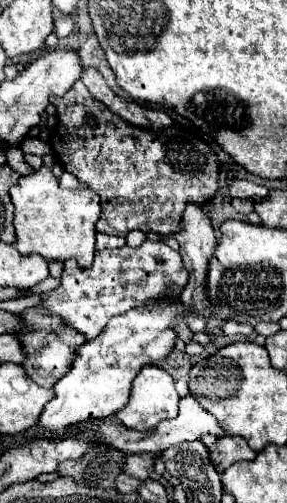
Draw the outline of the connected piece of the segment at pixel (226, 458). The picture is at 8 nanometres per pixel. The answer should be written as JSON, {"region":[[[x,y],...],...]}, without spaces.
{"region":[[[226,435],[226,439],[218,439],[210,447],[210,455],[214,459],[214,465],[222,473],[222,471],[226,471],[230,465],[234,465],[238,461],[252,461],[256,457],[256,451],[250,449],[244,439]]]}

